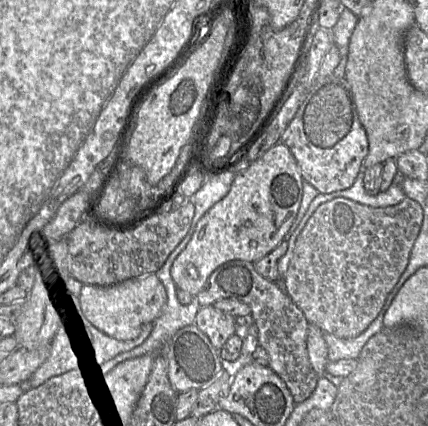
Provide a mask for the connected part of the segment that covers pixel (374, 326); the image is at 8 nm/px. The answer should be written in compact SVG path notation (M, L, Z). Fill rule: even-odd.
M383 309L365 331L354 338L339 338L324 331L323 338L328 347L328 362L336 362L340 359L358 359L367 341L384 328L385 312L382 311Z

